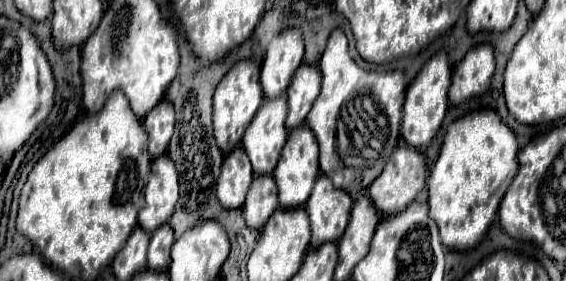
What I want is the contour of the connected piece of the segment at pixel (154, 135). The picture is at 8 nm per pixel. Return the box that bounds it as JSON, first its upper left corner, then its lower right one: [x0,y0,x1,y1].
[143,101,175,159]

